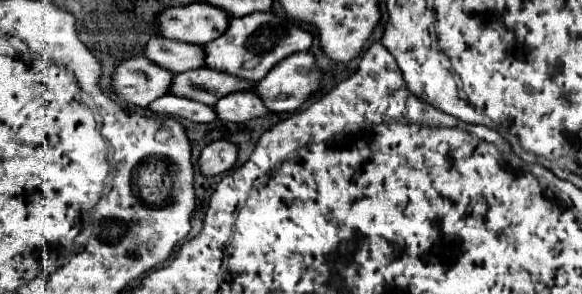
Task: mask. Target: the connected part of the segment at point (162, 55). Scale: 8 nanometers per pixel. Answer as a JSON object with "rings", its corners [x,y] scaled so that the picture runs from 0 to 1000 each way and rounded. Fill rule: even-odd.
{"rings":[[[263,126],[249,153],[249,187],[263,214],[297,248],[314,248],[325,235],[349,228],[349,160],[345,153],[294,139],[284,126]]]}

